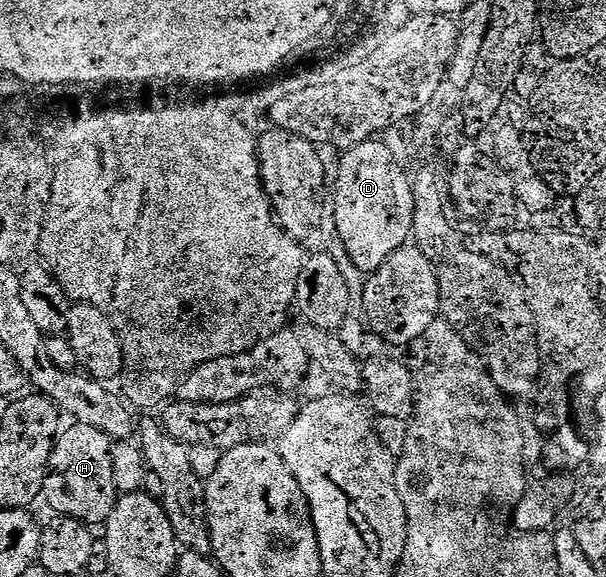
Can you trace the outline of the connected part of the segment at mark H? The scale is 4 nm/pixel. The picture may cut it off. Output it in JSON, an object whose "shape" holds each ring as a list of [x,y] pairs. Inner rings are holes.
{"shape":[[[78,422],[55,441],[52,452],[45,500],[51,503],[52,513],[96,526],[114,517],[121,493],[114,482],[113,440],[108,433]]]}

